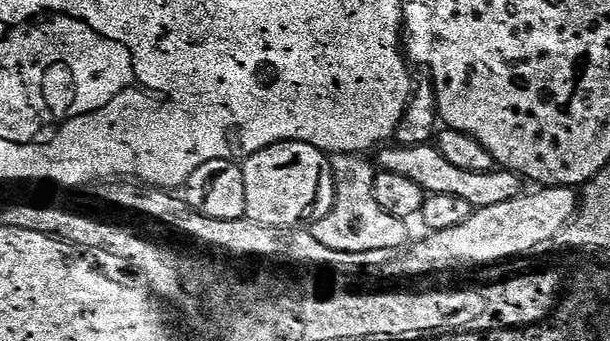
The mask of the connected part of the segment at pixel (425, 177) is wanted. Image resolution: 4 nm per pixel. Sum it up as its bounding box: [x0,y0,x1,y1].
[376,145,523,209]

